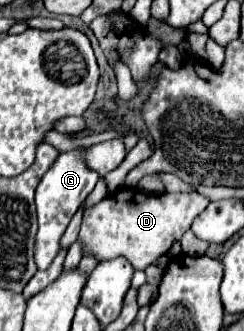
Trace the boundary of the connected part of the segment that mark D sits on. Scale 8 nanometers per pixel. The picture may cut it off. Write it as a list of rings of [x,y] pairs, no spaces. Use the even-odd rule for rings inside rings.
[[[122,187],[118,193],[104,197],[84,211],[78,235],[82,255],[92,255],[98,261],[124,255],[134,269],[146,269],[190,229],[192,219],[202,213],[208,203],[210,199],[200,193],[148,195],[136,187]]]

